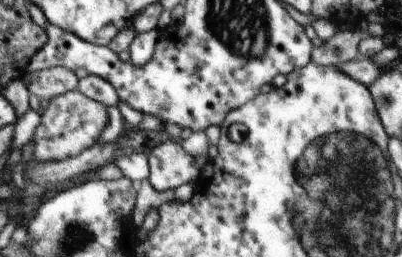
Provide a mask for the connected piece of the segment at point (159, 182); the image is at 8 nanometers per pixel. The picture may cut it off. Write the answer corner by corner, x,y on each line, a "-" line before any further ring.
167,141
150,149
149,183
158,192
174,190
201,176
195,158
184,151
180,144

